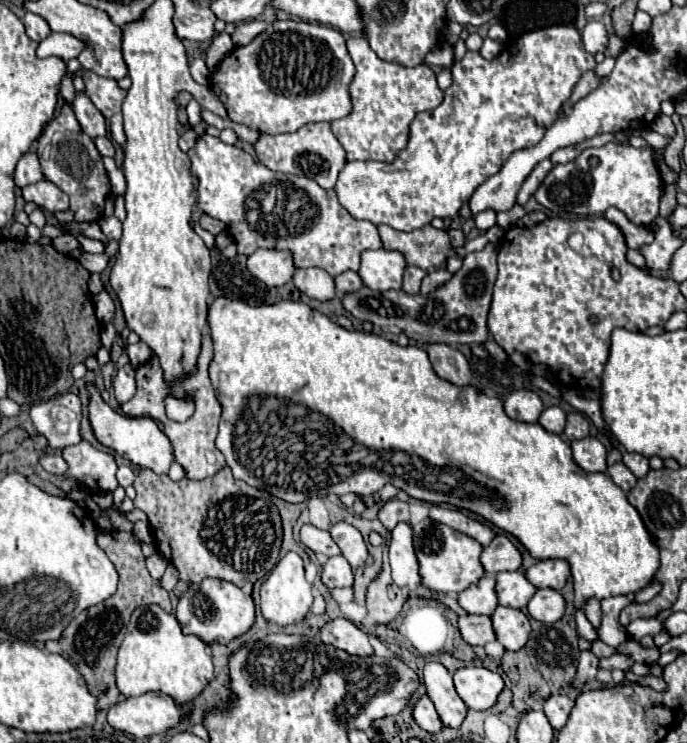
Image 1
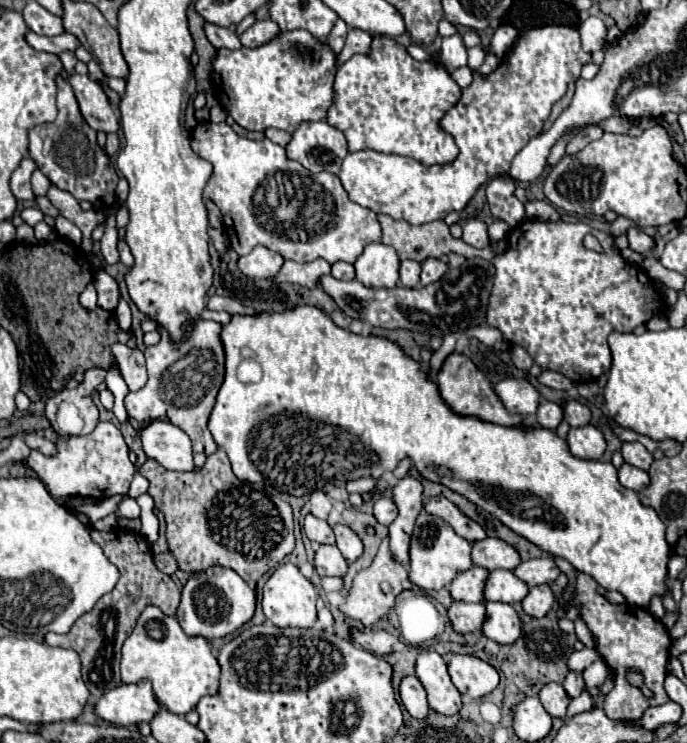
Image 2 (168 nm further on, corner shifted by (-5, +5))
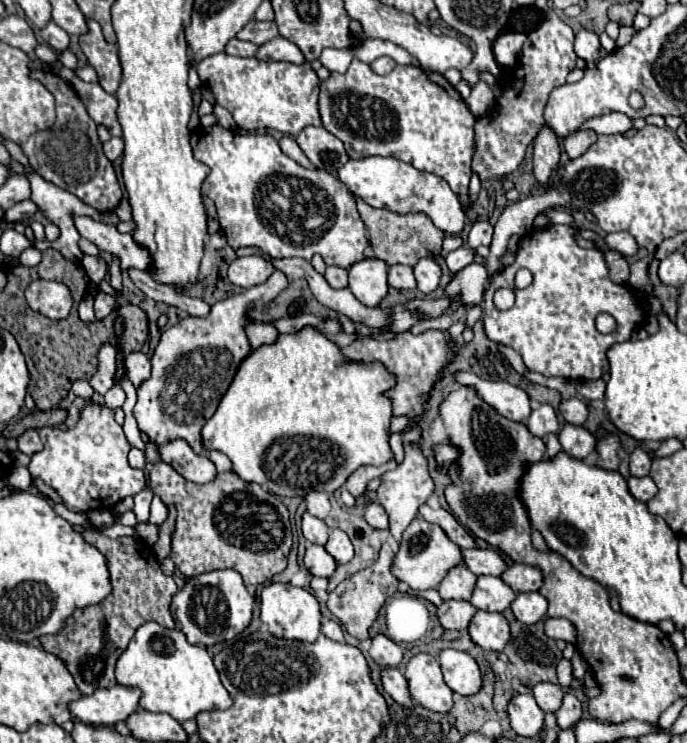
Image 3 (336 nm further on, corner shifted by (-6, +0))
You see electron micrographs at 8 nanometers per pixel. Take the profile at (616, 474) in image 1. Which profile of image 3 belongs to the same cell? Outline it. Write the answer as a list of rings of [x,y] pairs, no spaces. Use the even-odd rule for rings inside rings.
[[[629,477],[627,479],[627,485],[629,485],[631,495],[635,499],[639,499],[639,501],[649,501],[657,493],[657,487],[655,487],[655,483],[653,483],[651,477],[643,477],[643,479]]]

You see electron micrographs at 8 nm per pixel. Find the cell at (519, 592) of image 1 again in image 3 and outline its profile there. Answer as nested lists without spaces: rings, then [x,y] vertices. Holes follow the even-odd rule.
[[[479,577],[471,597],[471,605],[483,611],[503,613],[515,601],[515,595],[517,593],[511,591],[511,587],[507,587],[501,577]]]

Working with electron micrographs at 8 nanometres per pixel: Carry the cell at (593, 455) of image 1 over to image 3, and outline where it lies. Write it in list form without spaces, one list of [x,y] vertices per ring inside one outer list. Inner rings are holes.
[[[565,425],[559,431],[559,443],[563,451],[575,459],[587,459],[597,449],[597,439],[585,427],[575,425]]]

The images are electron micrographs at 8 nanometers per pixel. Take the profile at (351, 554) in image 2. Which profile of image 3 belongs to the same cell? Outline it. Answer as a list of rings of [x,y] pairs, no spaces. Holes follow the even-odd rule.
[[[333,529],[329,533],[329,541],[325,545],[327,553],[331,557],[335,557],[337,563],[349,563],[353,559],[353,547],[351,547],[351,539],[347,533],[339,531],[339,529]]]

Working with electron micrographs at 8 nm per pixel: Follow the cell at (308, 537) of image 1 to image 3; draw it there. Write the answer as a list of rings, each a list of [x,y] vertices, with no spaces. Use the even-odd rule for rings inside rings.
[[[303,513],[303,523],[301,523],[301,531],[303,531],[303,537],[309,541],[309,543],[317,543],[317,545],[325,545],[327,539],[329,539],[329,531],[327,531],[327,525],[309,515],[309,513]]]

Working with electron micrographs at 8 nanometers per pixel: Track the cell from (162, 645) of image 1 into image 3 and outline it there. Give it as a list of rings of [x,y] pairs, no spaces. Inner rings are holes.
[[[153,621],[143,623],[135,631],[127,651],[123,651],[117,661],[115,677],[119,685],[137,687],[143,691],[143,697],[139,701],[143,709],[153,713],[169,713],[179,723],[195,719],[199,711],[229,709],[233,703],[207,649],[187,643],[183,631],[167,629]]]

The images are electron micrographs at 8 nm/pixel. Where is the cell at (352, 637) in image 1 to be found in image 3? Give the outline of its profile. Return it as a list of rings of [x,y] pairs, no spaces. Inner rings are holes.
[[[377,635],[373,637],[373,645],[369,649],[369,655],[375,659],[375,663],[379,663],[381,667],[397,667],[403,659],[403,649],[393,643],[389,637],[385,635]]]

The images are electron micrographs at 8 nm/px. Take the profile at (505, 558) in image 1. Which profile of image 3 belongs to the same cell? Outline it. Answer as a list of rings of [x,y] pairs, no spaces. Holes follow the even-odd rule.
[[[463,549],[463,561],[475,575],[503,575],[509,567],[495,549]]]

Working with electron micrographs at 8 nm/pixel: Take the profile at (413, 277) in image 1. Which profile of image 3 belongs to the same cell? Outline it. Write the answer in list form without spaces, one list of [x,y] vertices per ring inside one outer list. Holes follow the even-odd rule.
[[[393,265],[393,267],[389,267],[389,285],[395,287],[395,289],[403,289],[403,291],[415,289],[417,281],[415,281],[413,269],[407,267],[407,265]]]

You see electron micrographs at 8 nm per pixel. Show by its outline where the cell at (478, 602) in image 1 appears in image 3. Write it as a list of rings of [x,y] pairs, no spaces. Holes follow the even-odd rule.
[[[457,565],[439,583],[439,595],[445,601],[449,601],[449,599],[469,601],[471,599],[471,591],[475,589],[475,583],[477,583],[477,575],[471,573],[465,565]]]

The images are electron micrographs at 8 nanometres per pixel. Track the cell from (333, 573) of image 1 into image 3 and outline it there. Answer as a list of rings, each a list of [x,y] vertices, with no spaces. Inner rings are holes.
[[[311,545],[305,551],[305,567],[315,575],[315,577],[331,577],[337,569],[335,559],[325,551],[325,547],[321,545]]]

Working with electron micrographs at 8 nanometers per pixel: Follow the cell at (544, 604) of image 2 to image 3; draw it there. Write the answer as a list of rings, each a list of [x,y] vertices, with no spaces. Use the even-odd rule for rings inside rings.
[[[537,591],[535,593],[519,593],[517,599],[511,603],[511,609],[513,609],[517,621],[521,621],[525,625],[533,625],[545,617],[547,599]]]

